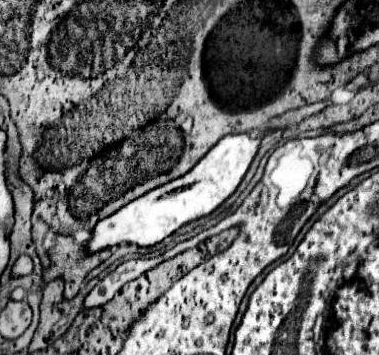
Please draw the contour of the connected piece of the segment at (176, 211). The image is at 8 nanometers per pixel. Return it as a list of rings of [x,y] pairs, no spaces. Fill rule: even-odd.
[[[261,131],[259,137],[251,137],[251,133],[239,133],[239,135],[227,135],[217,143],[187,175],[165,183],[143,197],[127,203],[113,215],[101,219],[87,243],[87,253],[99,253],[107,247],[121,245],[121,243],[133,243],[139,247],[151,247],[161,243],[165,237],[175,233],[181,225],[187,225],[195,219],[201,219],[215,211],[227,197],[235,193],[239,183],[243,181],[259,145],[265,133]]]

